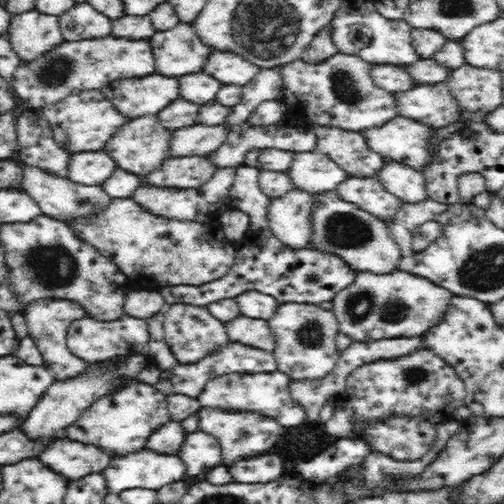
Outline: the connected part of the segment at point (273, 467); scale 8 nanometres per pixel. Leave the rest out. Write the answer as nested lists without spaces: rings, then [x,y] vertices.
[[[256,456],[248,460],[240,460],[232,466],[226,466],[230,473],[231,480],[240,484],[258,484],[272,482],[276,476],[284,470],[284,460],[280,456]]]

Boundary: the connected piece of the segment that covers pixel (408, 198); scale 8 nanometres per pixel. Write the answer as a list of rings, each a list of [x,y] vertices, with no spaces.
[[[388,162],[378,180],[387,192],[400,198],[403,203],[421,204],[431,200],[427,190],[427,176],[404,164]]]

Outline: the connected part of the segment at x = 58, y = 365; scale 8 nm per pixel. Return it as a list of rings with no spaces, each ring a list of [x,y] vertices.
[[[40,299],[32,301],[22,310],[22,314],[27,324],[28,334],[36,341],[36,346],[42,353],[44,364],[54,373],[56,380],[76,376],[88,368],[89,363],[72,354],[67,345],[67,328],[69,324],[73,320],[85,316],[85,312],[80,305],[63,299]]]

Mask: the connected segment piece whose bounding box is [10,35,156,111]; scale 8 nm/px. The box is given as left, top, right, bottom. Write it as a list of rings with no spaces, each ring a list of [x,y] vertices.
[[[104,38],[66,41],[34,62],[22,62],[10,78],[12,90],[28,109],[41,111],[47,105],[88,89],[101,89],[109,82],[156,73],[155,48],[150,39]]]

